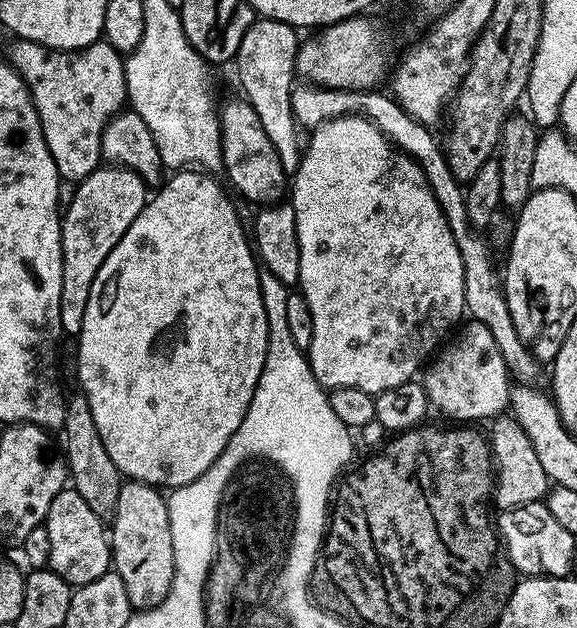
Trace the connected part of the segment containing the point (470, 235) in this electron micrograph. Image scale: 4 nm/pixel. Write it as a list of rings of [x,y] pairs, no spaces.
[[[302,83],[291,95],[291,110],[294,120],[303,130],[313,131],[332,119],[341,117],[367,117],[380,132],[412,158],[424,171],[424,179],[428,179],[428,187],[432,195],[436,195],[436,203],[440,203],[440,211],[446,216],[448,227],[456,239],[456,247],[460,247],[460,255],[464,263],[464,299],[466,313],[473,320],[479,321],[489,331],[496,341],[496,346],[503,353],[504,363],[509,372],[522,383],[537,382],[540,362],[526,349],[526,344],[516,335],[516,327],[510,318],[504,281],[500,269],[494,266],[494,253],[479,230],[473,229],[468,219],[466,206],[466,191],[463,182],[452,175],[452,167],[448,167],[446,150],[443,142],[434,138],[435,130],[428,125],[421,125],[415,117],[408,115],[399,101],[394,100],[389,92],[367,91],[365,89],[321,89],[318,85]]]

